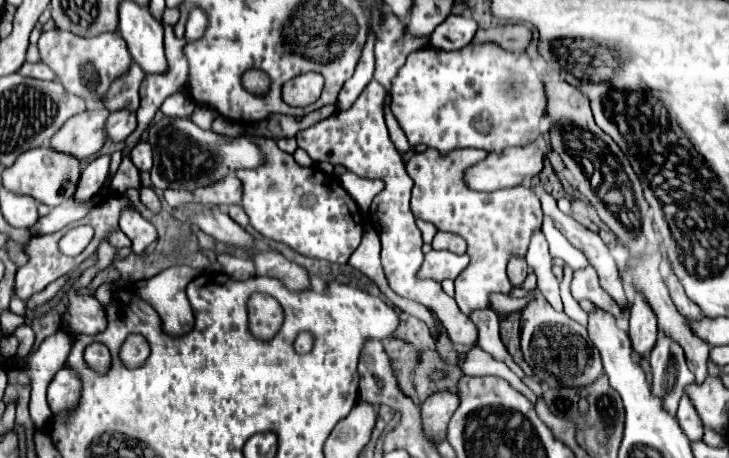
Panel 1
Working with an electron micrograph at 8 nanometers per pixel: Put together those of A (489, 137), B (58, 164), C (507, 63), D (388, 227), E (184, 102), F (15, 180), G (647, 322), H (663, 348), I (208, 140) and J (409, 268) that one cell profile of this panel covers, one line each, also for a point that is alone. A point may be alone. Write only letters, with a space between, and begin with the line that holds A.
A C
B F
D J
E
G
H
I

